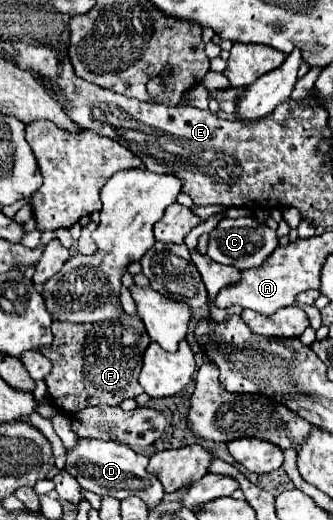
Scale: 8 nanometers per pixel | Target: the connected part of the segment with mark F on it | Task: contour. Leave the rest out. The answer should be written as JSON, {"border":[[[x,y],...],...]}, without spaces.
{"border":[[[124,314],[116,320],[80,326],[70,322],[54,322],[52,334],[54,342],[44,346],[40,352],[54,364],[46,384],[54,404],[62,412],[76,414],[76,410],[96,404],[112,406],[144,392],[138,384],[138,374],[142,366],[142,354],[148,348],[150,338],[138,316]]]}

